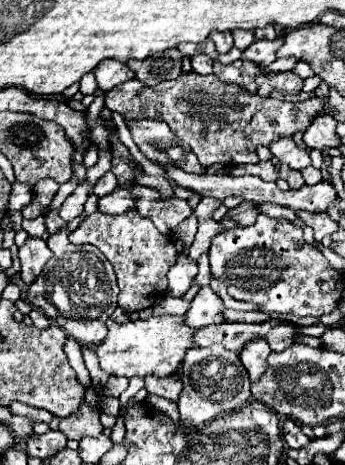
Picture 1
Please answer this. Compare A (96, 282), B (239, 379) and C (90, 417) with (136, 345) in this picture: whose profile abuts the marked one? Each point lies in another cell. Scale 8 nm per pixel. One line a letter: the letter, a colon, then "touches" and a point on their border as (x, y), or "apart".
A: touches (106, 332)
B: touches (186, 351)
C: apart

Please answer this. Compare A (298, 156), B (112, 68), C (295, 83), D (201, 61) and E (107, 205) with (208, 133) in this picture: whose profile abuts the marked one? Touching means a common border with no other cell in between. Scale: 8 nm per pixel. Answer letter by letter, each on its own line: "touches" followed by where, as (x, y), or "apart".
A: touches (279, 139)
B: touches (120, 84)
C: touches (261, 97)
D: touches (201, 73)
E: apart

